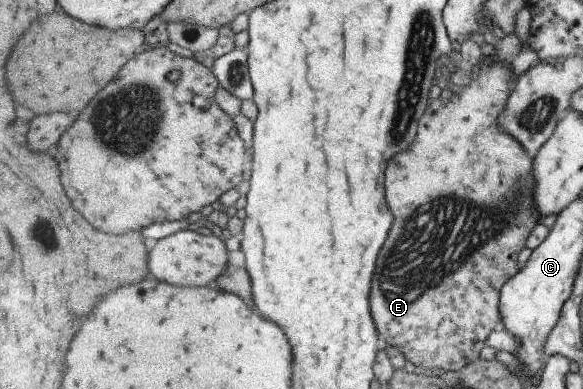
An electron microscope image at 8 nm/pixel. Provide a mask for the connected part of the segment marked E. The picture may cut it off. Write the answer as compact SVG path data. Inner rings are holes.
M483 56L481 62L471 71L471 80L464 87L450 86L443 90L438 98L430 101L419 127L419 141L415 141L413 149L401 153L397 157L397 163L391 167L391 173L387 173L387 195L389 195L387 199L391 201L391 209L395 209L395 229L391 229L391 237L387 239L387 249L383 249L383 257L379 259L379 273L375 273L371 307L375 309L375 323L379 325L379 333L389 341L391 347L399 347L407 361L414 364L417 370L438 368L455 372L479 360L481 349L486 346L488 337L494 330L502 327L503 315L499 307L503 287L522 269L519 253L527 247L533 229L539 224L539 211L535 201L537 183L535 183L533 157L525 151L525 147L515 137L501 131L497 125L497 119L507 109L507 101L510 101L513 87L517 83L511 65L497 61L497 56Z

